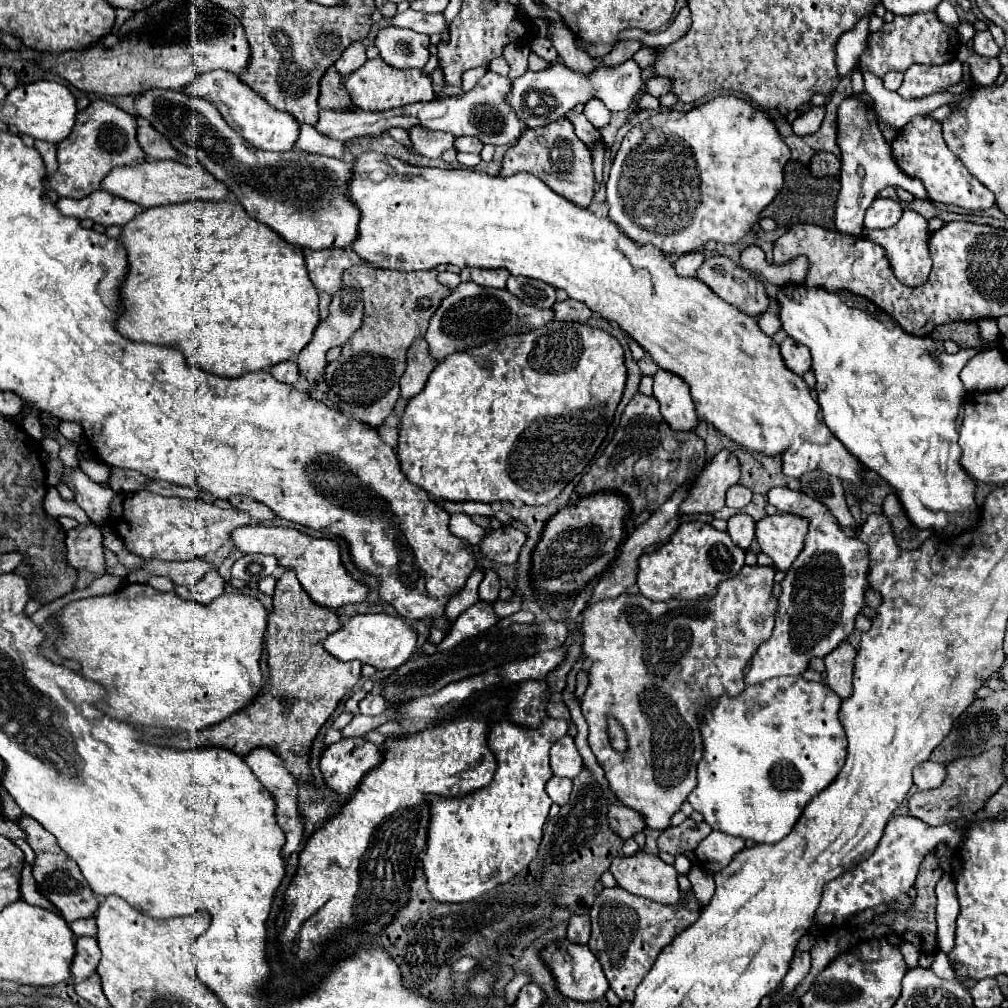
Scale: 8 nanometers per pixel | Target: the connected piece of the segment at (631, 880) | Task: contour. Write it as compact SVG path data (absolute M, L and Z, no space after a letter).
M637 852L633 856L619 856L611 862L611 874L617 880L617 886L623 890L643 896L647 900L659 902L659 904L677 904L681 900L679 888L677 888L677 870L669 864L665 864L659 856L647 854L647 852Z

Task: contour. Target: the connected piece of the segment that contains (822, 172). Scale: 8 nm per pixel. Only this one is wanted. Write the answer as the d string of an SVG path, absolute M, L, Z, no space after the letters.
M815 152L809 160L809 172L815 178L839 178L839 158L831 152Z

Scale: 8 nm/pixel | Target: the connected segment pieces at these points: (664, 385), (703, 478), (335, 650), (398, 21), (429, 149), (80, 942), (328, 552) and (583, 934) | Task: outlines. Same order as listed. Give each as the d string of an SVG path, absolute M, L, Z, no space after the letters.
M659 370L655 374L653 396L659 402L661 416L671 426L671 430L693 432L699 424L699 416L695 416L693 400L687 392L687 384L679 380L675 374Z
M721 450L689 486L687 498L681 502L679 512L681 514L719 512L725 506L727 488L737 484L739 476L741 476L739 460L729 450Z
M359 614L351 616L339 630L329 634L323 640L323 648L339 658L339 660L361 660L363 664L371 664L377 670L395 670L403 662L409 660L417 644L415 630L403 622L399 616L389 614Z
M411 8L407 12L397 12L391 18L391 26L411 28L411 30L423 32L427 36L441 34L441 32L447 30L447 24L445 24L443 14L425 14L425 12L415 12Z
M417 126L409 130L409 136L415 150L427 158L441 158L441 154L449 150L455 140L455 136L449 136L447 132L431 132Z
M89 936L77 938L75 948L77 952L71 964L71 976L75 984L79 984L79 980L87 980L87 976L91 976L97 970L97 964L101 960L101 950L97 946L97 940Z
M247 524L243 528L235 528L231 532L231 542L241 550L243 554L271 554L277 558L279 566L293 570L297 574L297 580L301 582L303 590L311 596L313 602L327 606L327 608L339 608L345 604L363 602L367 598L367 588L359 582L355 582L347 570L341 564L339 558L339 546L333 540L327 538L311 538L309 534L301 534L293 528L273 528L263 524Z
M579 914L579 916L571 916L571 918L569 918L567 938L569 938L571 942L581 942L581 944L585 944L585 942L589 940L589 932L591 932L589 914Z

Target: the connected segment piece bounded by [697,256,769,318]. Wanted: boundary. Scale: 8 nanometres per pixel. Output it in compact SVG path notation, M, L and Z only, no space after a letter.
M727 256L707 258L701 264L697 278L705 282L719 298L749 316L761 316L769 306L769 296L763 282Z

